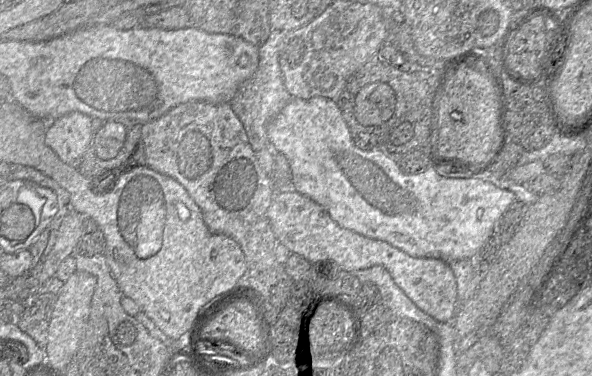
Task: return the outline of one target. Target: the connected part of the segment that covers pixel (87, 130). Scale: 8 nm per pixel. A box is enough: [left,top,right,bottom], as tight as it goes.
[46,111,92,166]

